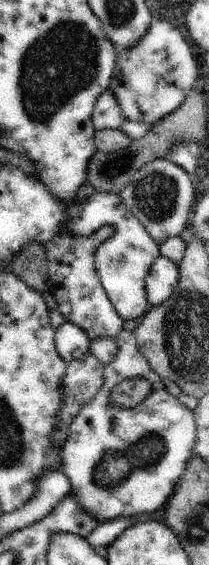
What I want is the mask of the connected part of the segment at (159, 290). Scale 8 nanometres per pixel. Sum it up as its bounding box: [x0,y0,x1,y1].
[145,256,179,308]

